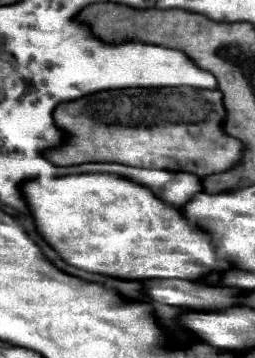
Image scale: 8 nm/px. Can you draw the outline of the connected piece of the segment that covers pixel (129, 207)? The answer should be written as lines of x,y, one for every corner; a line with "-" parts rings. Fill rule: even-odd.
83,173
83,175
61,175
61,177
37,177
37,179
29,179
27,183
23,183
23,201
27,201
27,211
35,223
35,229
37,233
59,253
59,257
75,267
75,269
83,269
83,271
89,271
89,273
99,273
99,275
109,275
109,277
119,277
119,279
191,279
191,281
197,281
201,279
205,273
209,271
217,271
217,273
223,273
227,271
229,267
217,257
215,249
211,247
209,243
209,237
197,229
195,225
191,225
181,213
177,207
171,207
171,205
165,205
163,201
159,201
147,187
143,185
137,185
129,179
123,179
119,175
105,175
105,173

